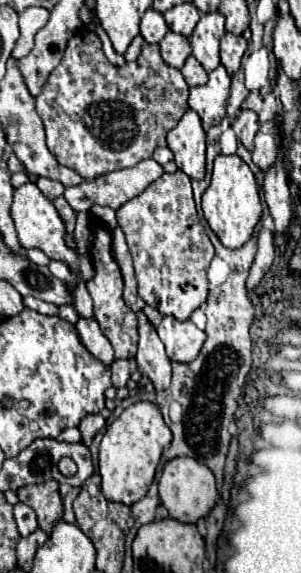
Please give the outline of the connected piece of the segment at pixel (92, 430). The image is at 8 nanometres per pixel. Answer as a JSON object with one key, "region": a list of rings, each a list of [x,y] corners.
{"region":[[[88,416],[88,418],[84,418],[84,422],[80,422],[82,442],[84,442],[86,446],[90,446],[94,434],[96,434],[100,428],[104,428],[104,424],[106,424],[106,422],[104,422],[102,416]]]}

